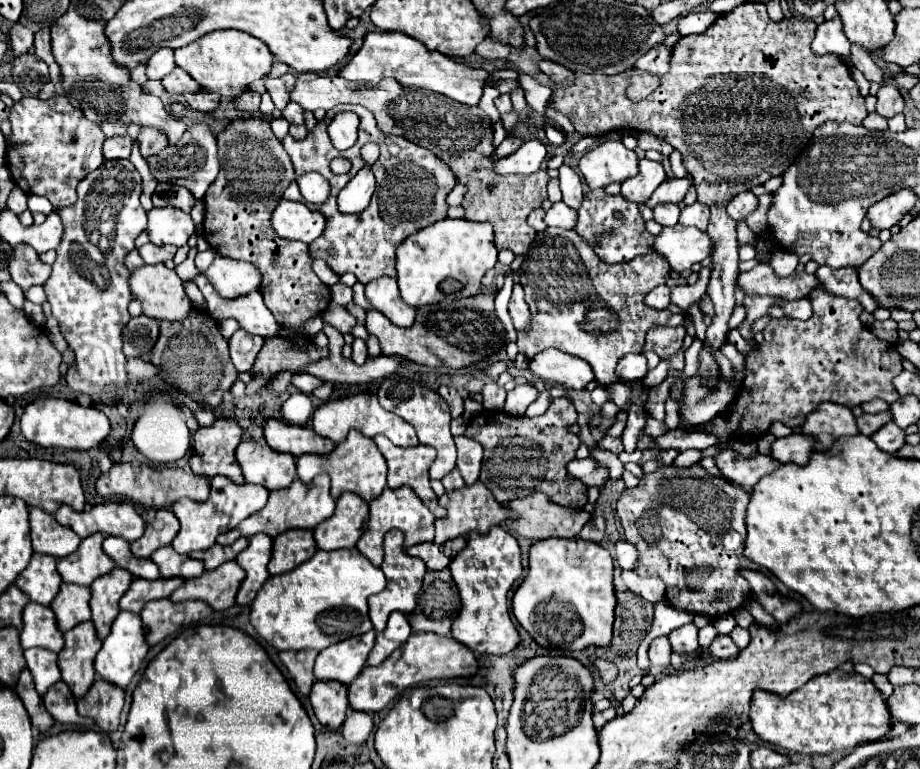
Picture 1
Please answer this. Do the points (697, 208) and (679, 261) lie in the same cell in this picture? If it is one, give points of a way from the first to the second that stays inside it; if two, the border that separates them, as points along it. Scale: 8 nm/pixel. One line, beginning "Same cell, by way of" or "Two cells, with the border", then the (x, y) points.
Two cells, with the border (679, 222), (685, 226), (694, 226), (701, 230), (707, 230)

